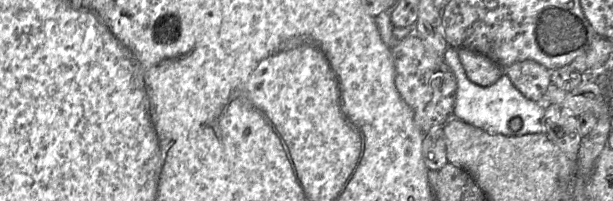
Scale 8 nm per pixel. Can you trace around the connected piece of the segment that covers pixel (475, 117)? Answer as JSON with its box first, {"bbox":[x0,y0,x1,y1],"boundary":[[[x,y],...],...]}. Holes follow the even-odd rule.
{"bbox":[443,47,546,136],"boundary":[[[449,47],[443,56],[446,67],[453,73],[457,83],[456,101],[453,117],[470,125],[480,127],[490,133],[503,134],[505,136],[523,136],[527,134],[546,134],[543,125],[545,103],[536,102],[526,98],[511,82],[509,77],[503,74],[493,85],[482,87],[471,82],[459,60],[457,49]],[[518,117],[522,120],[520,130],[514,132],[509,123],[511,119]]]}

